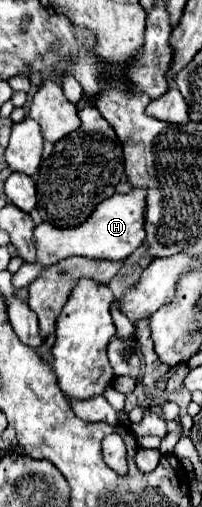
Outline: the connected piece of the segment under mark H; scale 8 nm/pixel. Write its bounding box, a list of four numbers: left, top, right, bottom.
[33,188,145,266]

